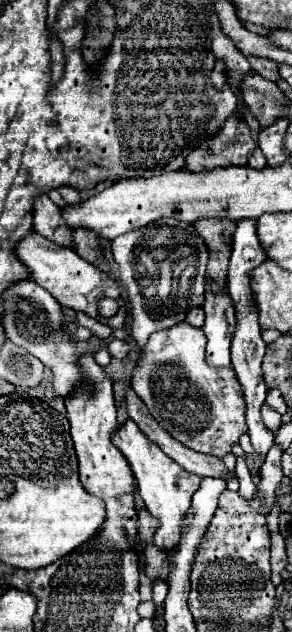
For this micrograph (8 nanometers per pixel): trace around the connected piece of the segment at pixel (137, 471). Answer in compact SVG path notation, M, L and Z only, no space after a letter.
M128 419L112 435L112 443L126 457L126 461L128 461L128 465L130 465L134 477L136 477L138 491L140 491L144 503L146 503L146 509L150 511L150 515L154 515L162 523L162 527L154 535L154 543L164 551L174 549L174 545L178 545L178 541L180 541L182 517L186 515L186 511L190 507L190 501L192 501L192 495L194 495L194 489L198 489L198 481L202 481L202 479L194 473L188 473L176 461L172 461L156 443L152 443L138 429L138 425L132 419Z

